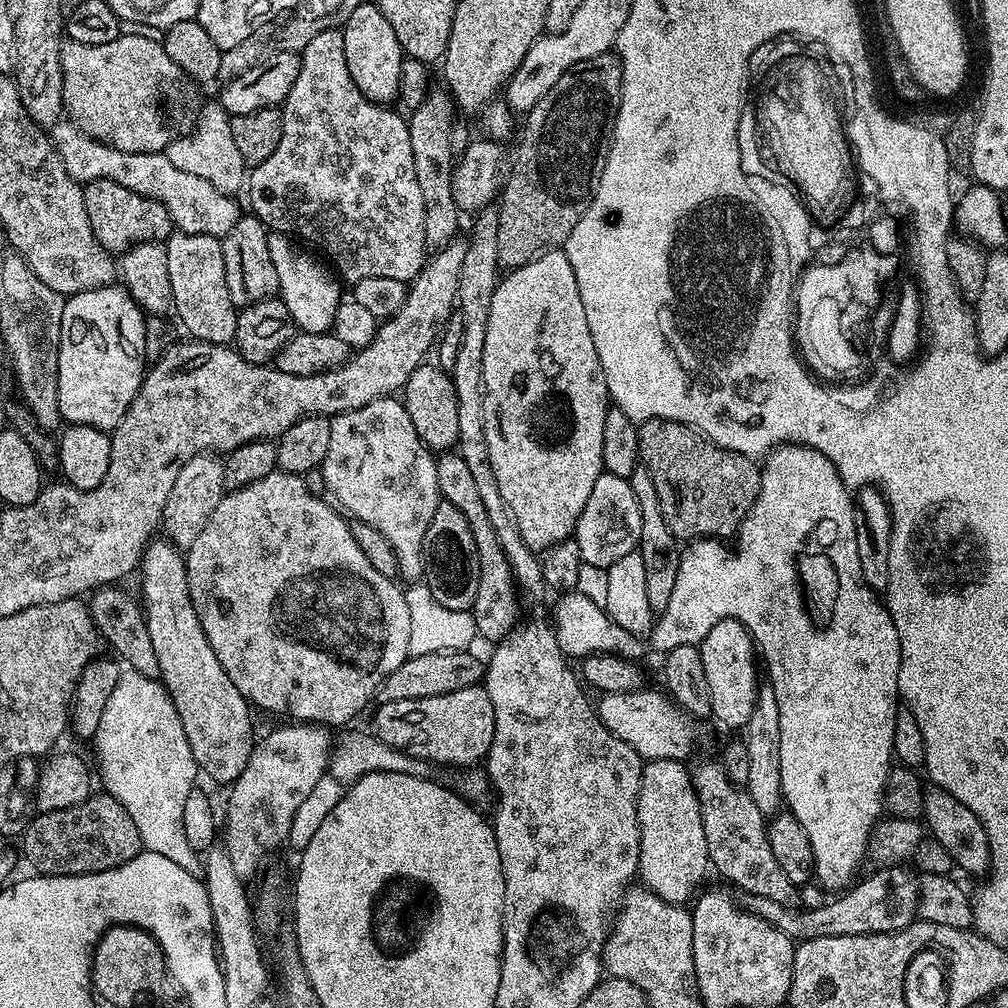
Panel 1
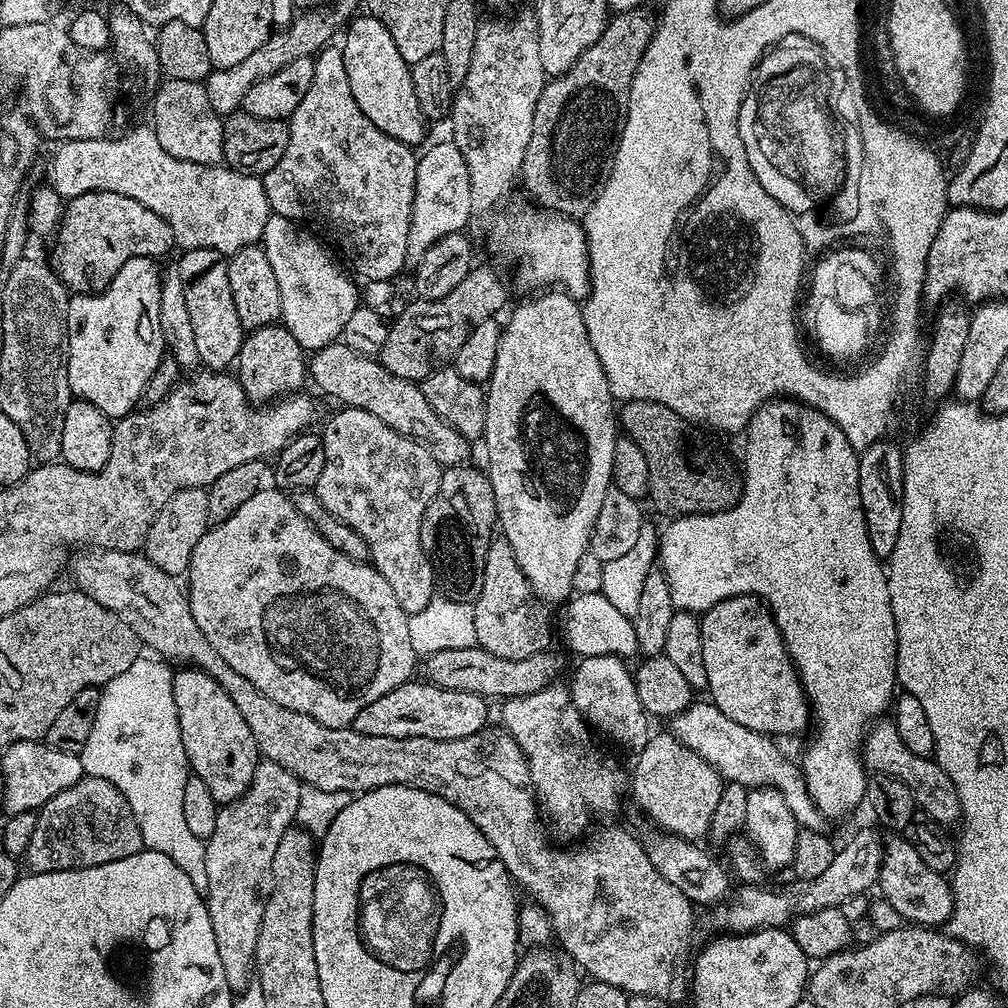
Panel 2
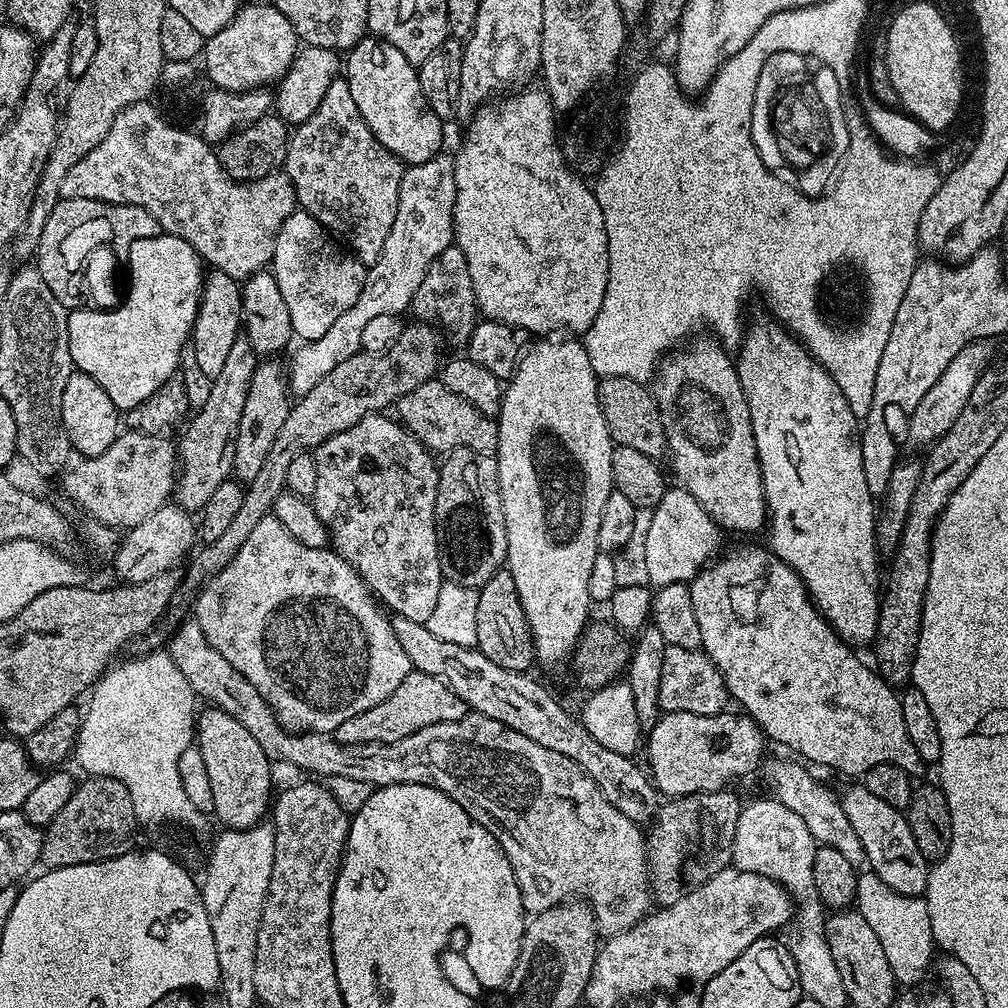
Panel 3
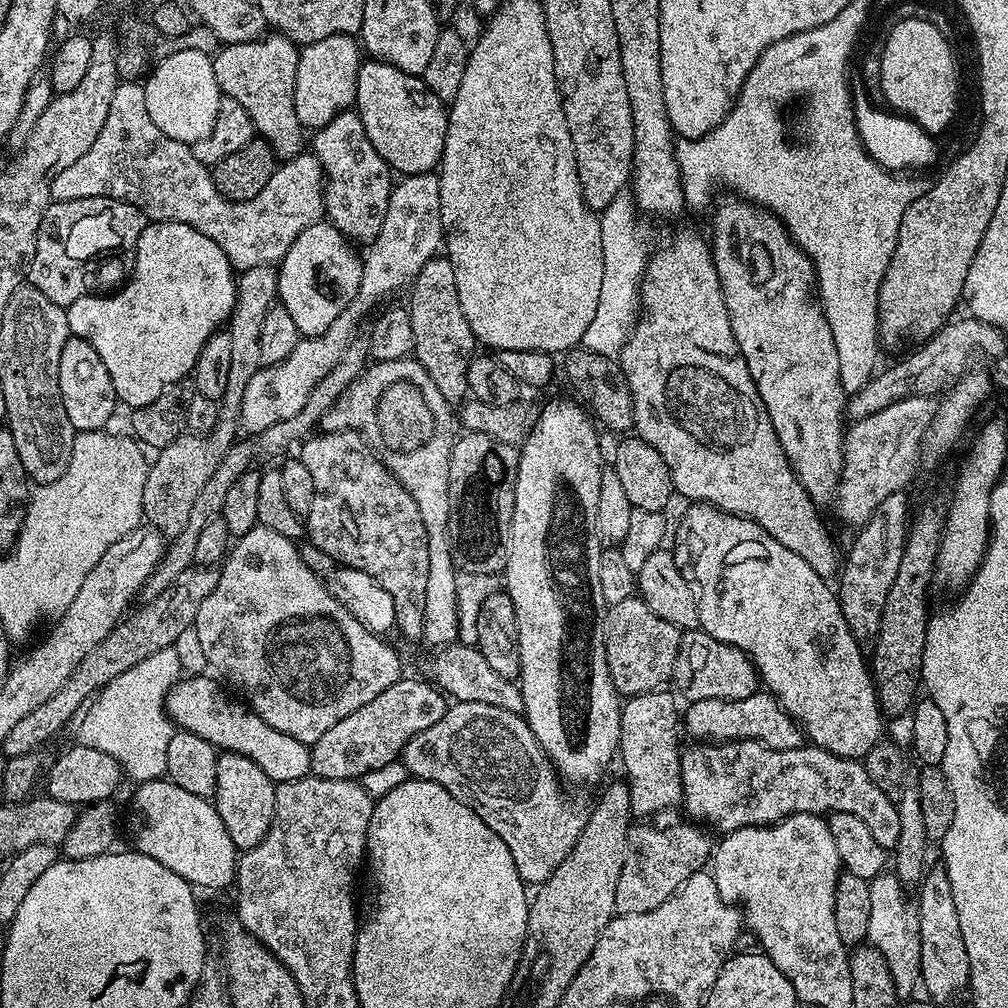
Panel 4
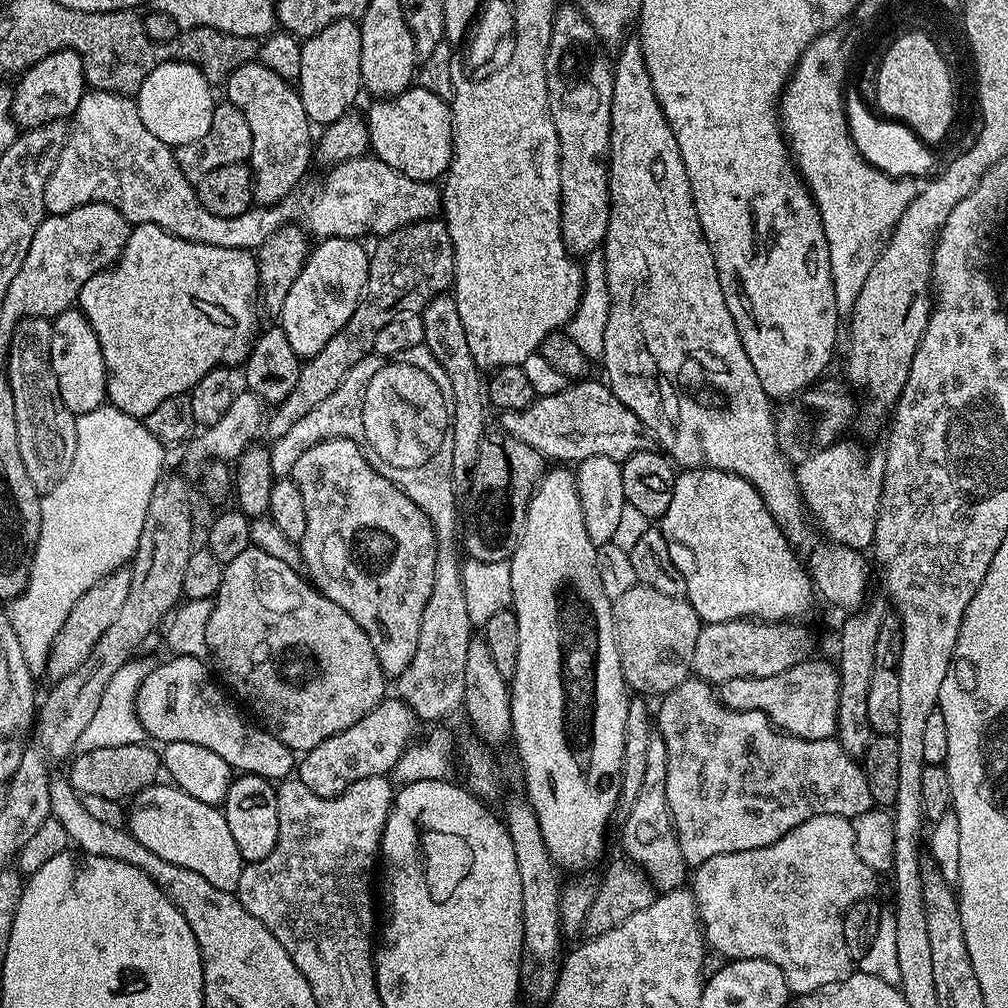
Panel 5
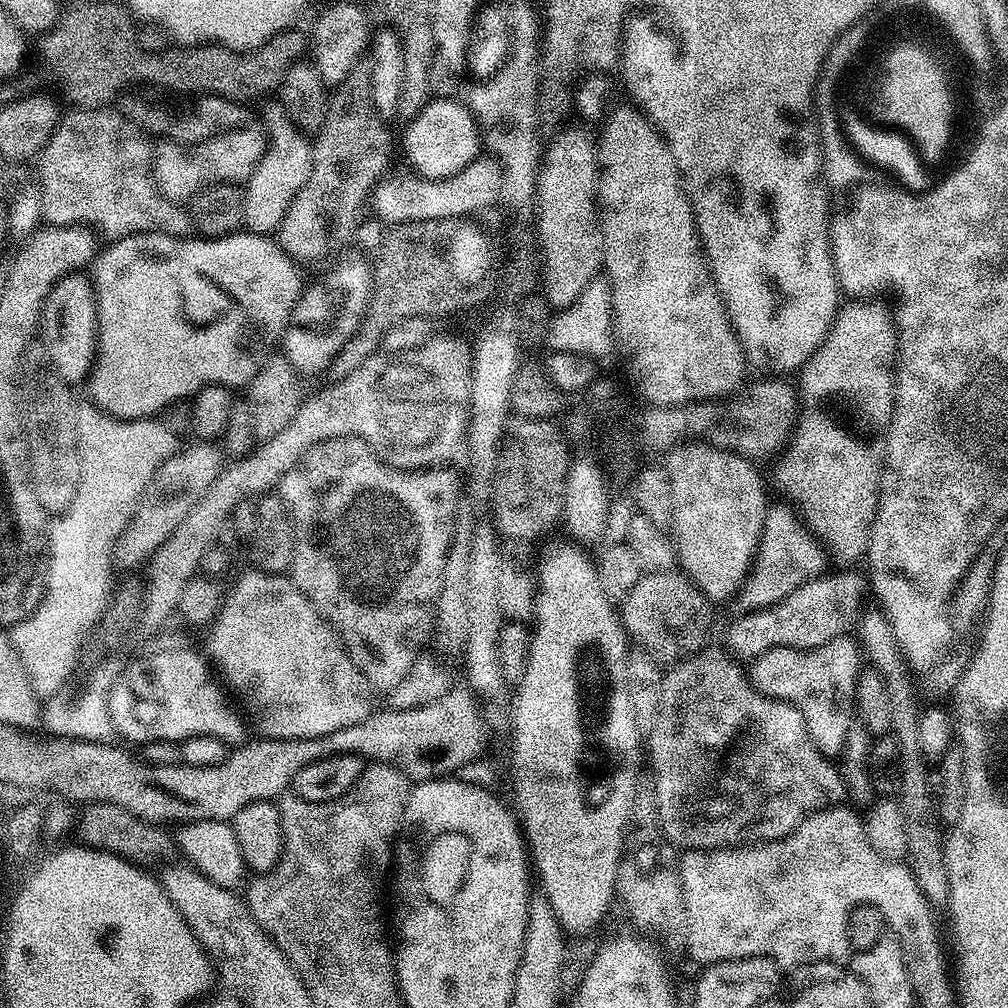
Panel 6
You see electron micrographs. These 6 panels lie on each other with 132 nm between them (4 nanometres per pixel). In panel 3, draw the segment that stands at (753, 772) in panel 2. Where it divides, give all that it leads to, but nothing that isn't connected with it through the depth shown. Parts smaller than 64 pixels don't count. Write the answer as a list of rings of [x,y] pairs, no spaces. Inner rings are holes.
[[[795,759],[770,760],[762,768],[762,773],[764,772],[765,778],[768,779],[768,788],[772,791],[769,793],[778,802],[782,802],[786,810],[794,810],[794,814],[798,814],[798,818],[806,822],[806,830],[810,830],[817,845],[838,850],[838,854],[846,857],[846,862],[857,866],[863,865],[865,858],[862,842],[858,839],[854,826],[850,826],[850,818],[846,818],[846,810],[842,810],[839,795],[835,791],[832,793],[822,781],[815,780],[803,763]]]

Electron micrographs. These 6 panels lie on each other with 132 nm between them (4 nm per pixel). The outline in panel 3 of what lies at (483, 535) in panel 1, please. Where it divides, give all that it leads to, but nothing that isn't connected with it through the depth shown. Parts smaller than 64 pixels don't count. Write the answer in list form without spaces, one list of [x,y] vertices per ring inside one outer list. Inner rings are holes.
[[[506,570],[495,572],[490,582],[483,584],[478,590],[478,642],[476,647],[490,662],[498,662],[506,670],[528,672],[534,664],[532,635],[526,622],[526,614],[522,610],[522,602],[518,598],[518,586],[514,586],[514,578]]]

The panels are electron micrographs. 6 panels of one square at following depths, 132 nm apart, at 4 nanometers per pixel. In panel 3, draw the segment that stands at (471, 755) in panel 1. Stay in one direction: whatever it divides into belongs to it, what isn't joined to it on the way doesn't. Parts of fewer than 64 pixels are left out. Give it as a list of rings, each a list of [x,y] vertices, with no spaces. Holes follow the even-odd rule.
[[[413,670],[406,674],[406,678],[398,685],[398,690],[390,694],[390,698],[382,698],[378,706],[370,706],[362,714],[354,714],[335,735],[340,744],[365,744],[366,742],[398,742],[398,738],[414,734],[419,728],[434,726],[437,720],[454,722],[458,718],[469,715],[467,704],[461,704],[458,694],[454,690],[445,688],[430,674]]]

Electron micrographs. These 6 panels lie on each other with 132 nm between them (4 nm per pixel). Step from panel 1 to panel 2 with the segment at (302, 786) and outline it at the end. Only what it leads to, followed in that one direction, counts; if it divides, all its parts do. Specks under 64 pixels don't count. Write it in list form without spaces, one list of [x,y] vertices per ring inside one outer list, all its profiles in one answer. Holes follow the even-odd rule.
[[[261,759],[246,791],[233,804],[220,808],[214,834],[210,834],[204,846],[206,875],[210,882],[206,893],[208,913],[214,926],[218,958],[222,958],[222,970],[226,970],[228,985],[234,994],[243,992],[250,983],[262,914],[266,914],[266,902],[272,893],[274,853],[278,842],[282,842],[288,829],[296,824],[301,787],[300,779],[293,772]]]

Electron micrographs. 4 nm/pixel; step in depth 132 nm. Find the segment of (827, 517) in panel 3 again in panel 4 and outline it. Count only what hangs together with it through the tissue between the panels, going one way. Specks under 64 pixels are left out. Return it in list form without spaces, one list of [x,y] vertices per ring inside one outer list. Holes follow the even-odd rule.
[[[731,198],[725,204],[715,205],[716,213],[712,220],[716,223],[716,241],[711,241],[714,266],[718,270],[718,278],[722,286],[722,294],[726,302],[726,310],[730,318],[730,326],[734,330],[734,338],[738,342],[740,352],[746,358],[746,366],[756,383],[758,394],[770,414],[770,422],[774,426],[774,434],[778,436],[778,442],[786,454],[788,463],[796,471],[797,478],[808,492],[808,497],[818,506],[831,501],[836,495],[836,487],[840,481],[840,471],[844,468],[844,433],[846,431],[846,393],[840,377],[840,363],[838,362],[838,346],[834,346],[834,334],[828,325],[828,319],[824,313],[824,305],[818,299],[817,280],[814,275],[814,267],[811,256],[805,255],[800,247],[797,247],[788,235],[788,229],[784,227],[780,217],[761,208],[755,202],[749,202],[743,198]]]

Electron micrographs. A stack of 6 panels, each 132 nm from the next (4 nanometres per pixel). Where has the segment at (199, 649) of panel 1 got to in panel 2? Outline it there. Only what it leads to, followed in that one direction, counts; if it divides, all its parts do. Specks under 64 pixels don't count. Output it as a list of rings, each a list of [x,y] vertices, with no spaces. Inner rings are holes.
[[[181,667],[173,675],[172,689],[178,706],[178,730],[182,730],[182,746],[186,750],[189,769],[206,782],[217,805],[233,804],[250,786],[256,765],[262,759],[254,734],[250,734],[250,726],[246,726],[230,694],[200,668]]]

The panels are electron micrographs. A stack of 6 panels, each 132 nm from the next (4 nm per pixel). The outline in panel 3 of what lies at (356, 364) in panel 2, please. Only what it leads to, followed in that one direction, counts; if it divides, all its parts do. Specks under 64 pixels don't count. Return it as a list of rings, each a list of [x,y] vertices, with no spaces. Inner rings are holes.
[[[433,378],[422,383],[417,389],[400,397],[394,408],[400,411],[399,423],[433,454],[455,452],[457,448],[492,454],[498,446],[497,421],[482,414],[473,404],[466,402],[466,398],[458,398],[458,394],[447,388],[443,379]]]

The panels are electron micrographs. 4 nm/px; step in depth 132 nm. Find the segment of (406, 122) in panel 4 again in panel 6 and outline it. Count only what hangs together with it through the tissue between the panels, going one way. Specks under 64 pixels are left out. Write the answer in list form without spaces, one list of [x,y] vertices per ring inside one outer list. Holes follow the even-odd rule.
[[[456,98],[429,99],[415,113],[417,116],[404,132],[404,156],[412,163],[411,171],[425,180],[446,180],[470,166],[481,155],[480,130],[476,120],[467,103],[460,101],[459,104],[458,101]]]

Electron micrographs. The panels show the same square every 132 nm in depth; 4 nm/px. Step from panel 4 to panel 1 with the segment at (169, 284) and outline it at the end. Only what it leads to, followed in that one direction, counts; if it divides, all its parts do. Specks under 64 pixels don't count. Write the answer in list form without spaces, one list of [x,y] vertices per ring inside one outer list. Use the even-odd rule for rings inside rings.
[[[123,286],[86,290],[65,299],[58,354],[58,410],[68,424],[94,426],[111,433],[118,422],[122,422],[130,402],[134,402],[138,394],[146,371],[145,315],[144,309]]]

